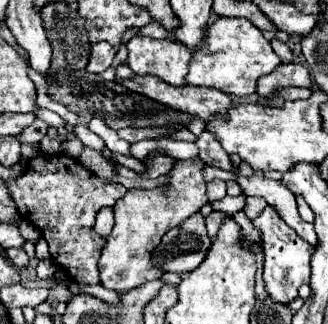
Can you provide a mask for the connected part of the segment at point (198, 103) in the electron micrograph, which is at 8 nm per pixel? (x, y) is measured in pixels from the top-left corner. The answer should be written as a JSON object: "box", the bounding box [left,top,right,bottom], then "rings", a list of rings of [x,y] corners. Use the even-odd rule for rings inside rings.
{"box":[122,76,234,122],"rings":[[[134,76],[132,80],[124,80],[122,84],[132,92],[144,94],[172,110],[184,110],[186,114],[198,116],[206,122],[208,118],[212,118],[212,114],[222,114],[224,110],[228,110],[234,100],[232,96],[212,88],[196,88],[190,84],[174,88],[166,82],[160,82],[160,78],[156,76]]]}

